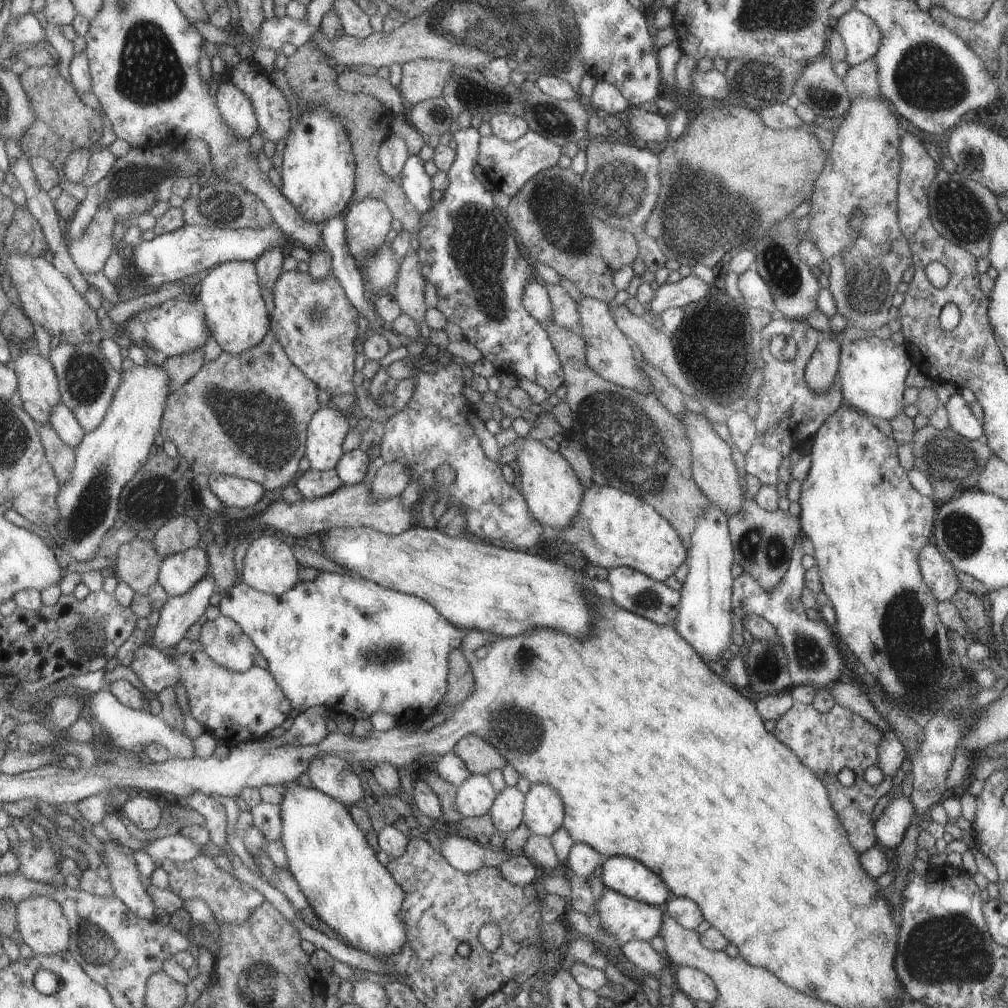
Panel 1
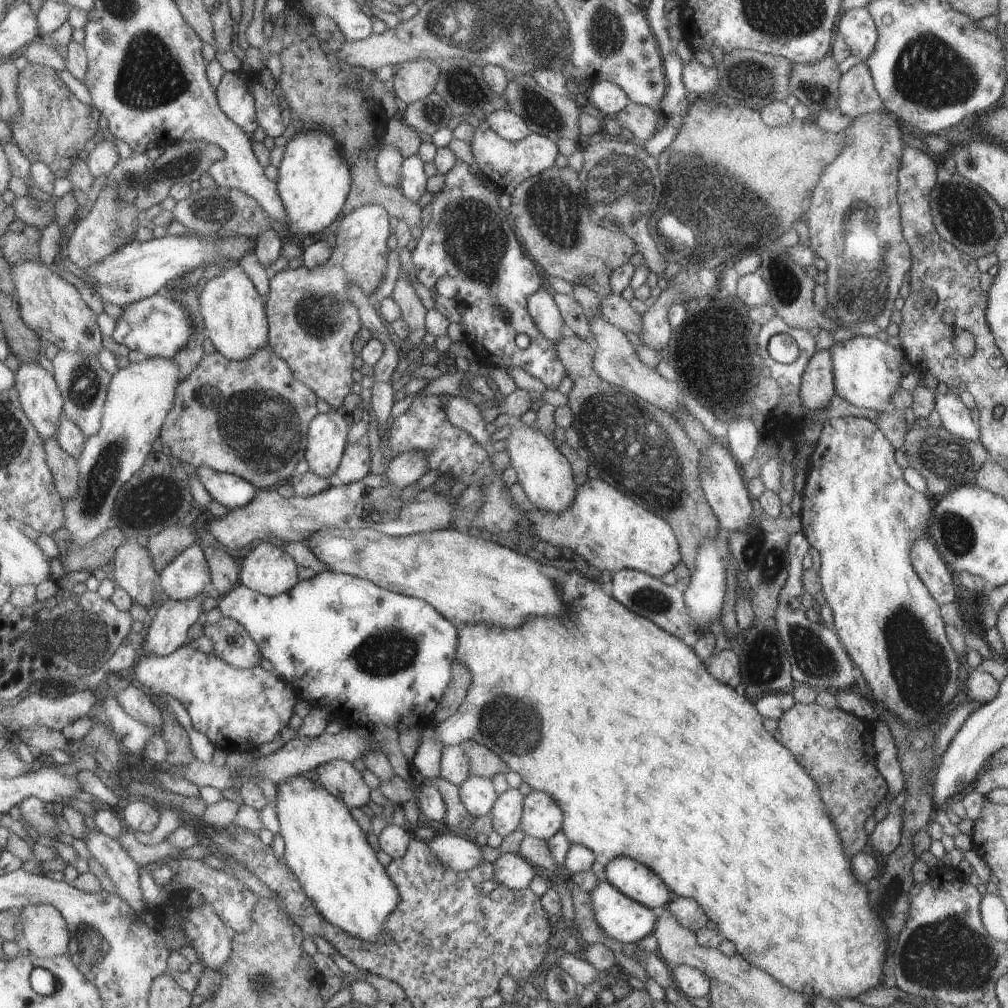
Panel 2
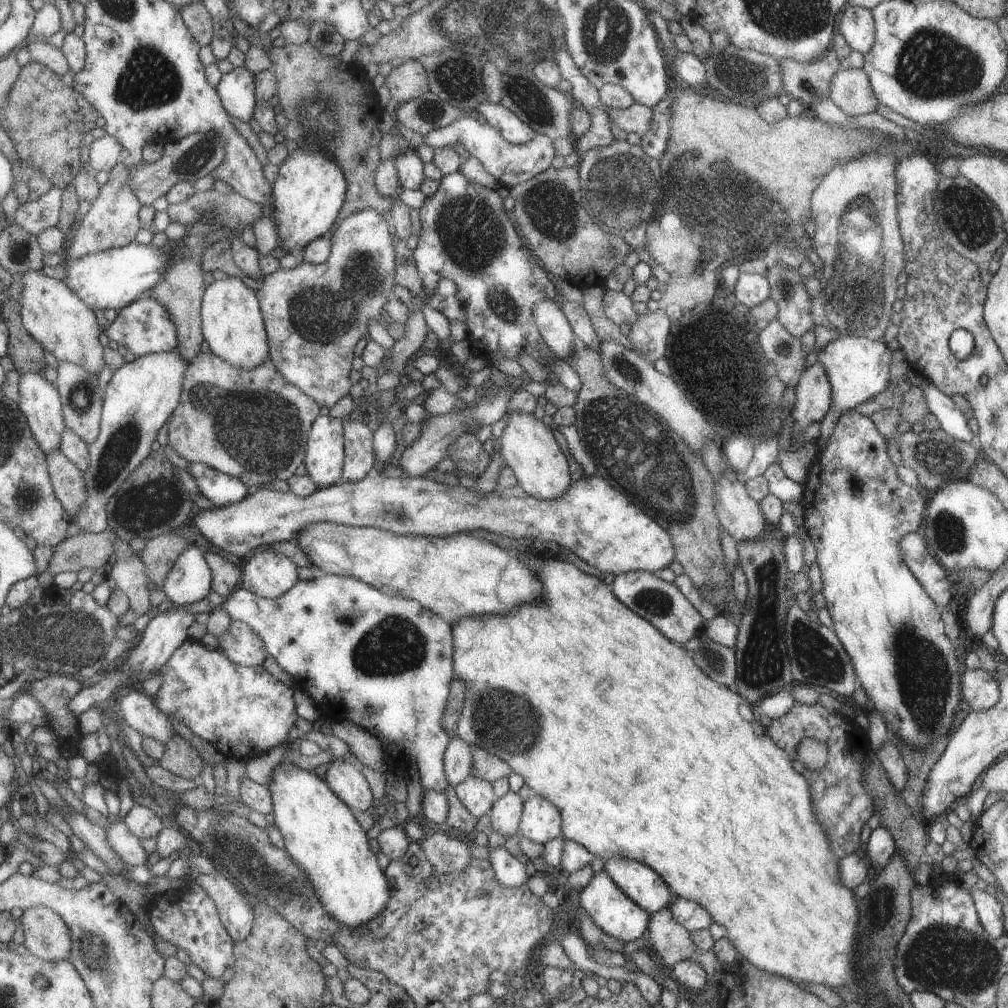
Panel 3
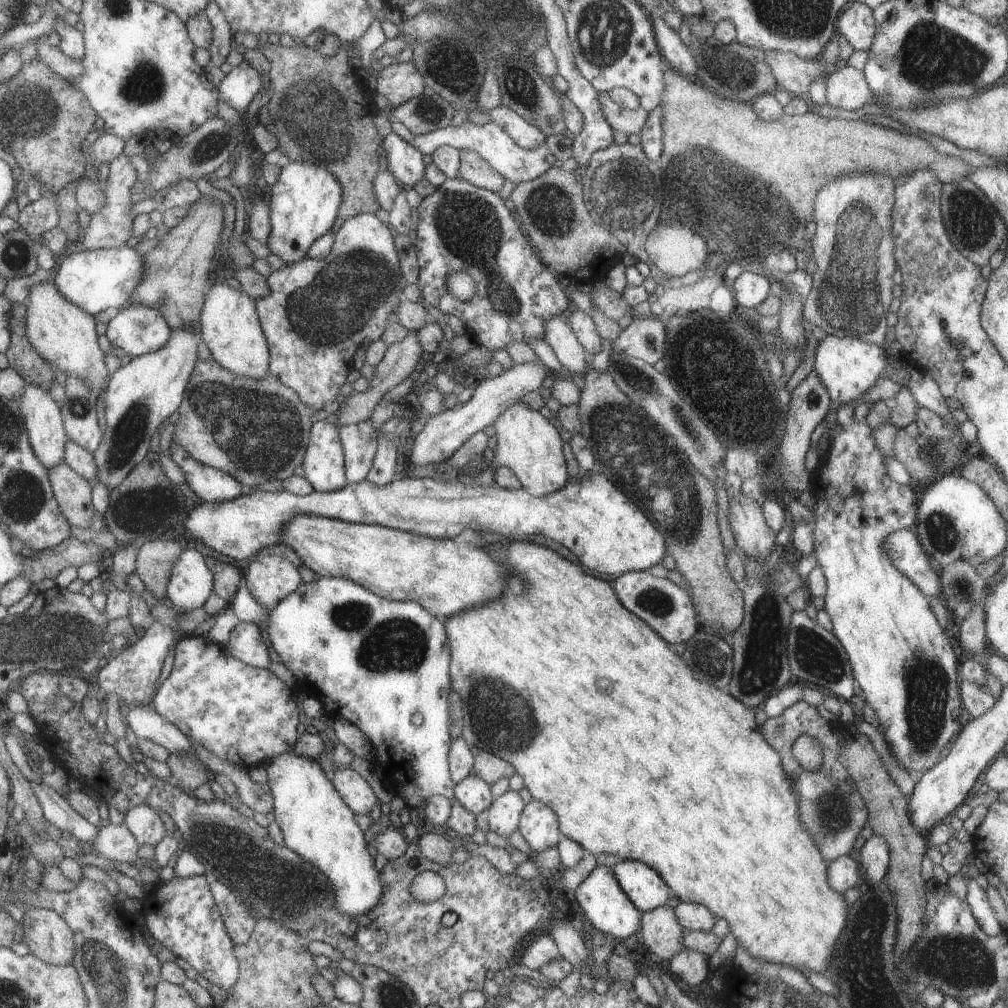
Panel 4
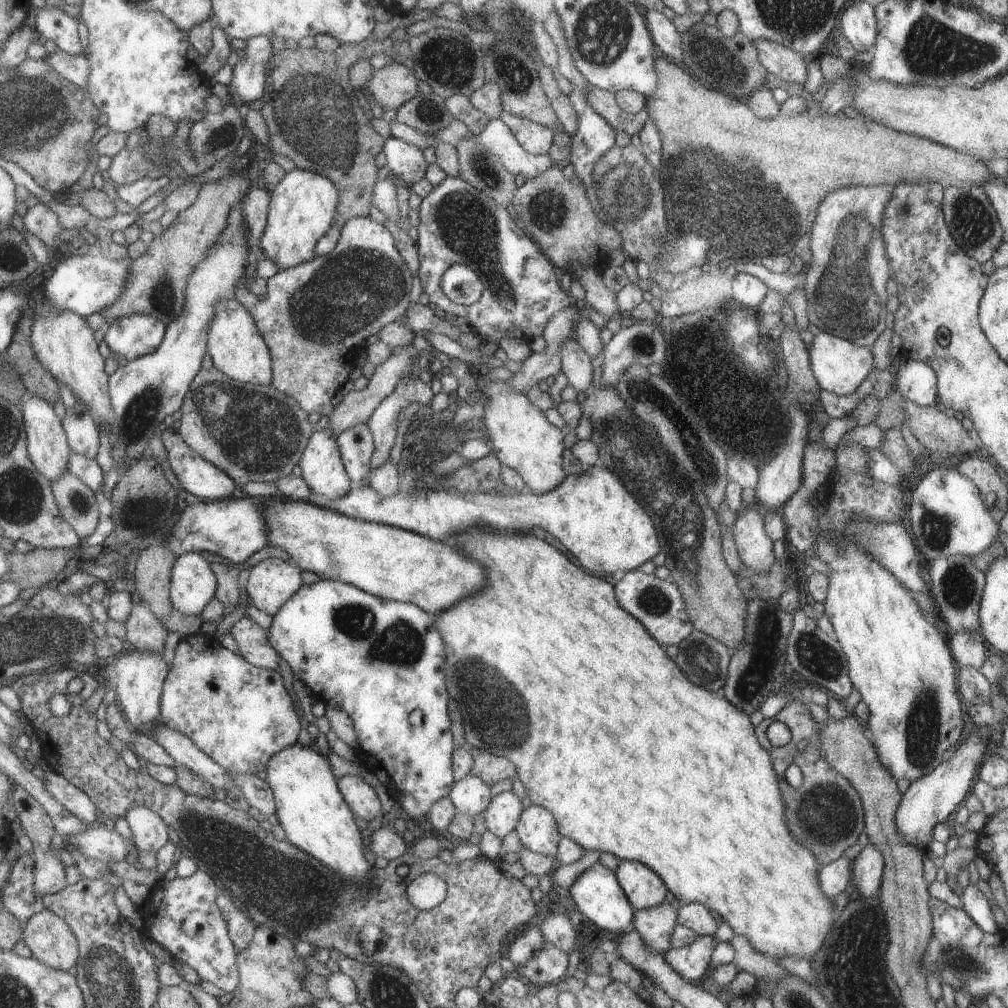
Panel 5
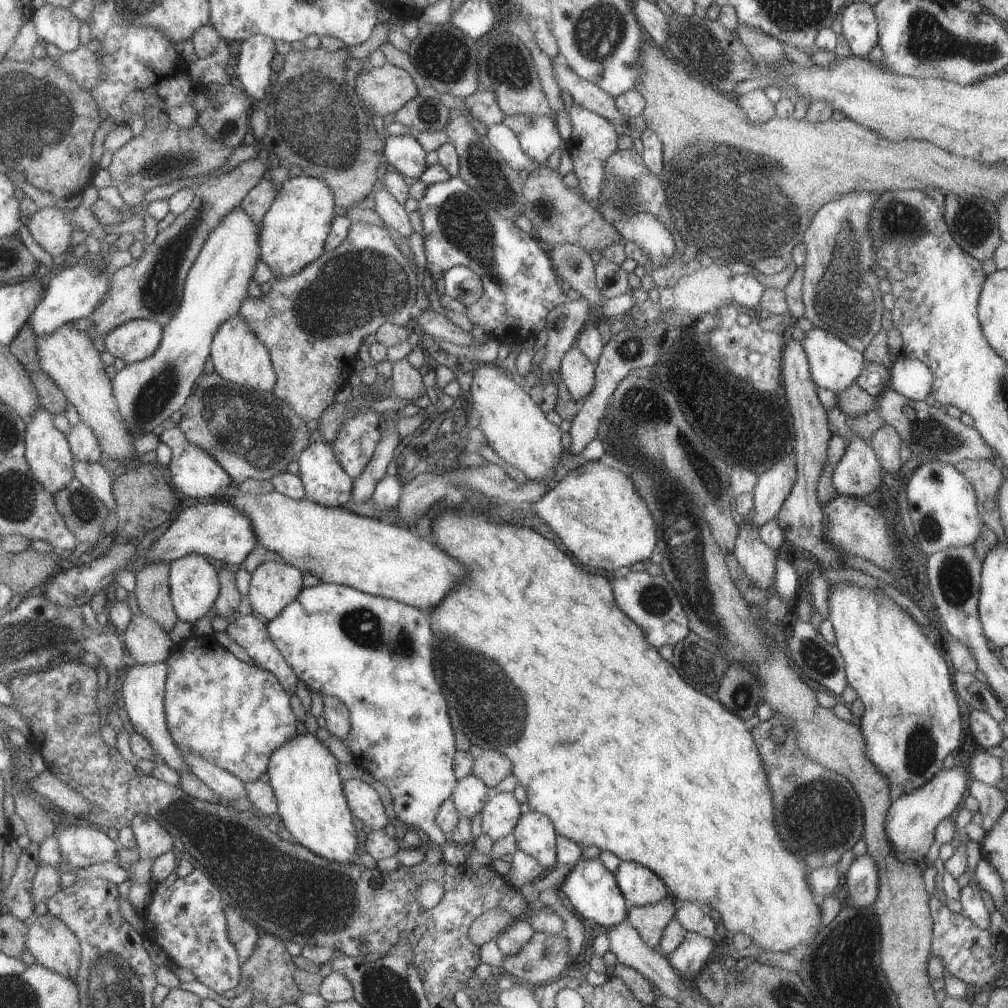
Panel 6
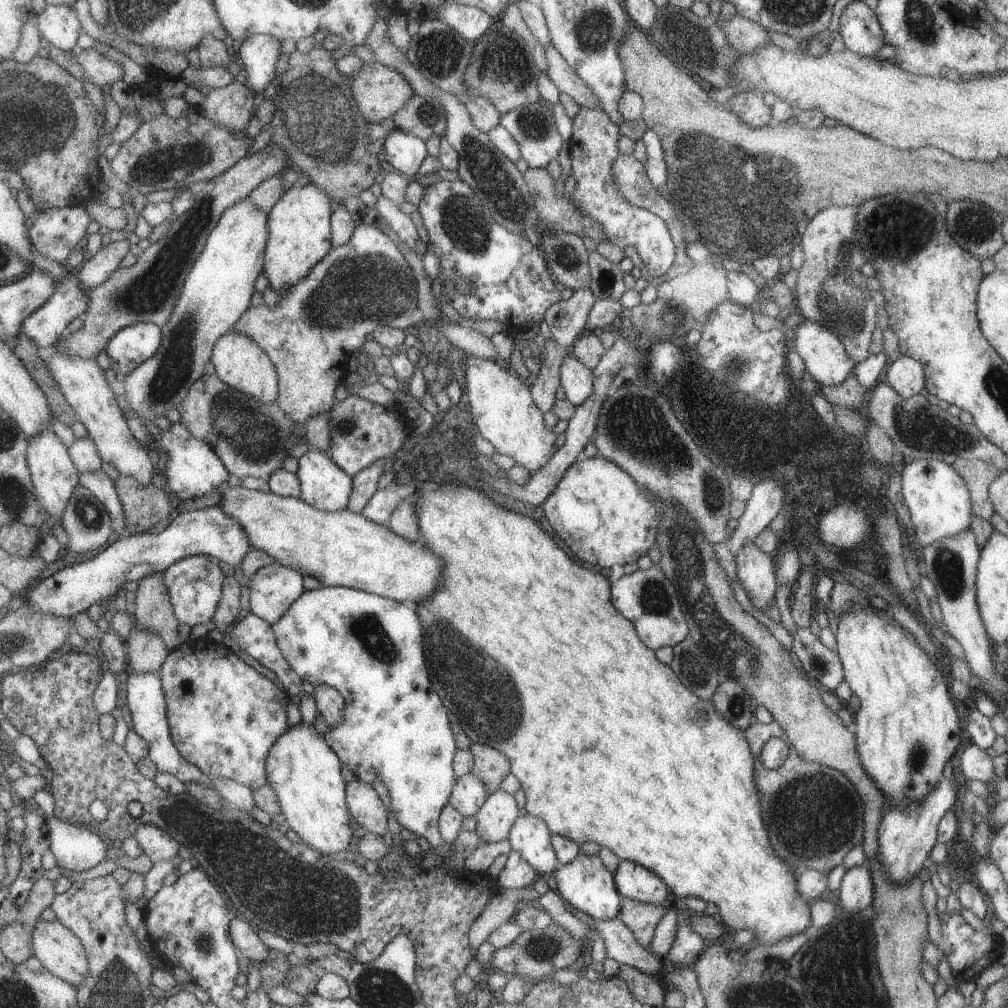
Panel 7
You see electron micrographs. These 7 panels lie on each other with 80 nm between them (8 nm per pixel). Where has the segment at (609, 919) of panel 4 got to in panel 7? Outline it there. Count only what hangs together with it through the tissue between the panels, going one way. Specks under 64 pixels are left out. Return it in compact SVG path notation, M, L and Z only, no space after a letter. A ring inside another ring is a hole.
M577 853L568 863L557 866L550 875L551 886L569 906L584 912L592 919L607 920L617 916L620 910L620 894L609 870L597 855Z

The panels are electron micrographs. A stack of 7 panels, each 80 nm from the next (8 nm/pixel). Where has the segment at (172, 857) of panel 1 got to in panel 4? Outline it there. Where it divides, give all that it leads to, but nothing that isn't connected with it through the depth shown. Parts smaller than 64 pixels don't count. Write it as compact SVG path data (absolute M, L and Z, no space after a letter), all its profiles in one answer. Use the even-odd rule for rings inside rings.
M103 823L98 826L95 838L91 843L93 854L115 862L130 863L137 857L138 844L128 828Z

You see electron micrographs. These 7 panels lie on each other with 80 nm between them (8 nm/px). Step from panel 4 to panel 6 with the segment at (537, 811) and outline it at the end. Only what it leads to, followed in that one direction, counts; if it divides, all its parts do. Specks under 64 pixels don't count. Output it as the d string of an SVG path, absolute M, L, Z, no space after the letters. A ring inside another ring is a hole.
M527 811L519 815L513 830L516 848L534 858L545 872L557 865L555 850L556 832L551 821L544 815Z

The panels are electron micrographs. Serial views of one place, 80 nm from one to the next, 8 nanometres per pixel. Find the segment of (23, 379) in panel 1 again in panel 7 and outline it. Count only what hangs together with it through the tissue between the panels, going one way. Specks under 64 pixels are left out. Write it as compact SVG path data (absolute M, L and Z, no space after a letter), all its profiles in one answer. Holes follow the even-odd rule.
M45 427L35 438L29 439L28 463L36 486L36 497L49 519L61 524L62 514L72 497L73 489L80 482L79 471L68 450L55 436L52 429Z

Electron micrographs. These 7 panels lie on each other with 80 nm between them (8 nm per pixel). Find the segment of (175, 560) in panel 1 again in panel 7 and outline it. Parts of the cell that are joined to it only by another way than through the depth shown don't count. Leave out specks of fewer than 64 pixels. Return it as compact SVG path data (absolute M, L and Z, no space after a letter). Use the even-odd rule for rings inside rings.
M193 555L170 564L162 572L162 583L178 624L187 624L191 628L195 624L203 625L211 620L222 595L223 579L223 571L219 566L203 555Z

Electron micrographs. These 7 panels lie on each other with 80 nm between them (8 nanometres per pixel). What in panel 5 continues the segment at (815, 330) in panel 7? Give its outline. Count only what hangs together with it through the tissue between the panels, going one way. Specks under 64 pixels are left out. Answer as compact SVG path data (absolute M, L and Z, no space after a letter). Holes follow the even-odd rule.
M819 331L813 335L808 349L810 369L820 389L836 395L848 395L854 392L865 375L873 370L873 362L868 347L858 347L852 342Z

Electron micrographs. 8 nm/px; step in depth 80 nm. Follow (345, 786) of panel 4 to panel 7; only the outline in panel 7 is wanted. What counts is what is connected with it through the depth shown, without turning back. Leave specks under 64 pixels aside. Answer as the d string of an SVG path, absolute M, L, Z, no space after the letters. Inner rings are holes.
M351 781L346 784L346 805L351 818L365 832L382 836L387 830L387 812L375 788L369 783Z

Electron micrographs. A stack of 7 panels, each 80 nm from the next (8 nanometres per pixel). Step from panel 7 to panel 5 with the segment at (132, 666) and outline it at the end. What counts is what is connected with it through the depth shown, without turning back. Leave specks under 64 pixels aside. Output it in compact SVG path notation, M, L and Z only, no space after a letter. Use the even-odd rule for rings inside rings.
M143 603L133 604L124 627L125 642L131 650L162 654L167 630Z

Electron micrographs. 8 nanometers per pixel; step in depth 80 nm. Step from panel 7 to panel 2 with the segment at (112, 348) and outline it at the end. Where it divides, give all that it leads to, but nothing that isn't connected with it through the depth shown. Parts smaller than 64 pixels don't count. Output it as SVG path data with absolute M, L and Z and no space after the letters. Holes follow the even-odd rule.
M157 292L126 305L114 321L109 338L117 344L123 344L128 350L136 350L140 357L172 358L191 335L192 323L188 314L173 299Z

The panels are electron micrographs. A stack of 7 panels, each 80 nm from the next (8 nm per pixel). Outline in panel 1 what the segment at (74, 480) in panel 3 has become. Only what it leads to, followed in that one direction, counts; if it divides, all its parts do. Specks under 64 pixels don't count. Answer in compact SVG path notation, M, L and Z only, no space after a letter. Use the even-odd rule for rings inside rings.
M39 424L39 426L48 462L51 464L53 471L56 472L56 478L60 484L65 484L69 480L75 465L75 452L57 435L53 426L49 424L45 424L45 426Z

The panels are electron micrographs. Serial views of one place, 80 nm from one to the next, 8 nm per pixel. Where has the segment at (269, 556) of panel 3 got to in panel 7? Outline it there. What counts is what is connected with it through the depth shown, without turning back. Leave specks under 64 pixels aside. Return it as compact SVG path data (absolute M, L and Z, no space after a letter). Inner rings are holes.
M277 561L257 569L248 580L249 612L266 623L276 623L304 591L301 580L299 572Z

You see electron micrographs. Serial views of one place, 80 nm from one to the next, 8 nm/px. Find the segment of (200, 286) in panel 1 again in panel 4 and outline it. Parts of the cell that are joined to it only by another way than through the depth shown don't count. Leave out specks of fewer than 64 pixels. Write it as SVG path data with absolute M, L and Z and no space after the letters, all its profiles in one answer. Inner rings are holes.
M217 283L204 294L200 310L201 341L209 349L212 359L230 373L248 379L260 379L268 373L269 353L261 325L251 297L241 290Z

